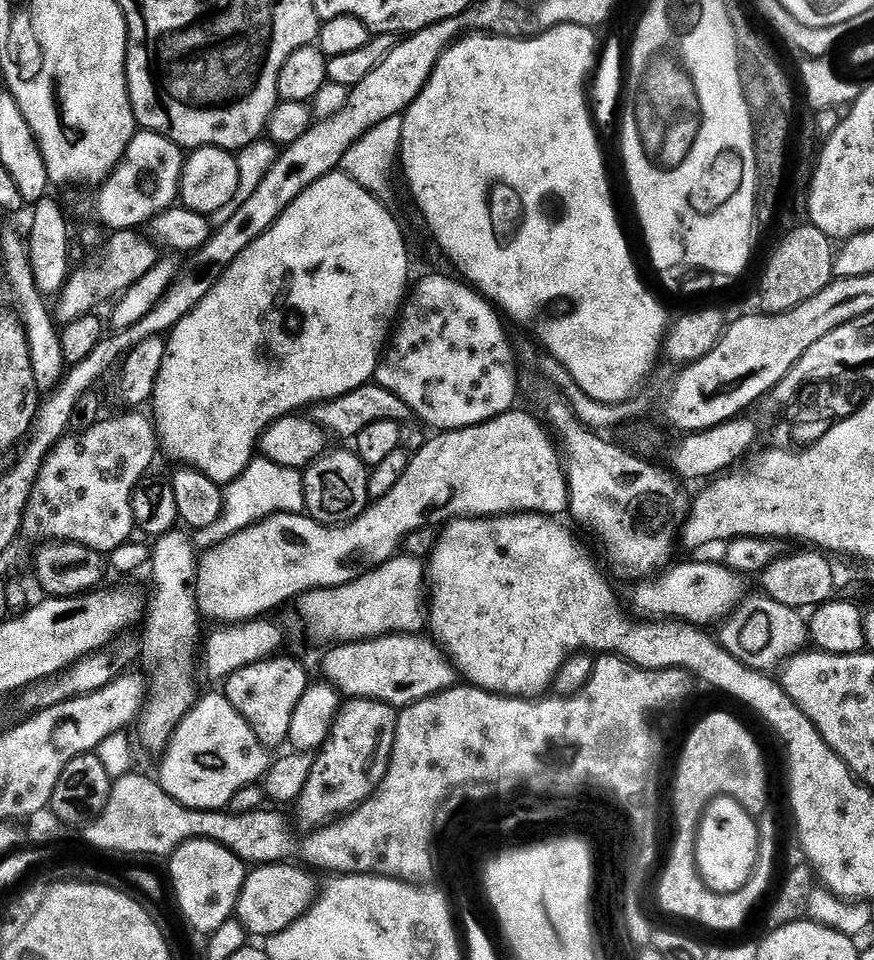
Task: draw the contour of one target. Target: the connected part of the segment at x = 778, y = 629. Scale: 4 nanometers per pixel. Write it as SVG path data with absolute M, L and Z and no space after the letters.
M766 594L749 595L736 605L736 611L719 625L718 639L722 647L746 666L765 674L775 673L775 668L805 651L810 640L810 628L799 611L782 606Z

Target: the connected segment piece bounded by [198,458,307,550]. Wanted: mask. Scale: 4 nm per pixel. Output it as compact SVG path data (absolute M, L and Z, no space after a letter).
M253 458L237 480L224 488L224 513L214 526L199 529L198 544L201 549L223 545L234 534L246 530L251 524L258 524L270 516L300 514L307 505L304 493L304 472L299 468L278 466L263 458Z

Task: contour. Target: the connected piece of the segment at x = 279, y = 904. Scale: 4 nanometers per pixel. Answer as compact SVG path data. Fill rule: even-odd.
M292 862L262 864L247 873L240 901L236 904L235 915L244 926L249 937L271 938L284 932L296 920L301 920L316 902L318 884L312 881L308 872L295 868Z

